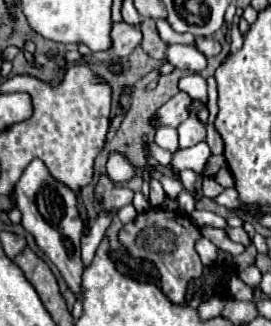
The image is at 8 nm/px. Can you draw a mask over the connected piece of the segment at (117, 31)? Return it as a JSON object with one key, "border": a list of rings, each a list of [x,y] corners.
{"border":[[[118,21],[118,23],[114,23],[114,27],[112,27],[112,41],[114,41],[114,47],[112,47],[110,51],[86,55],[86,61],[88,61],[88,63],[94,63],[94,61],[106,63],[106,61],[110,61],[110,59],[128,57],[128,55],[140,45],[140,39],[142,39],[140,25],[134,27],[134,25],[130,25],[130,23]]]}

